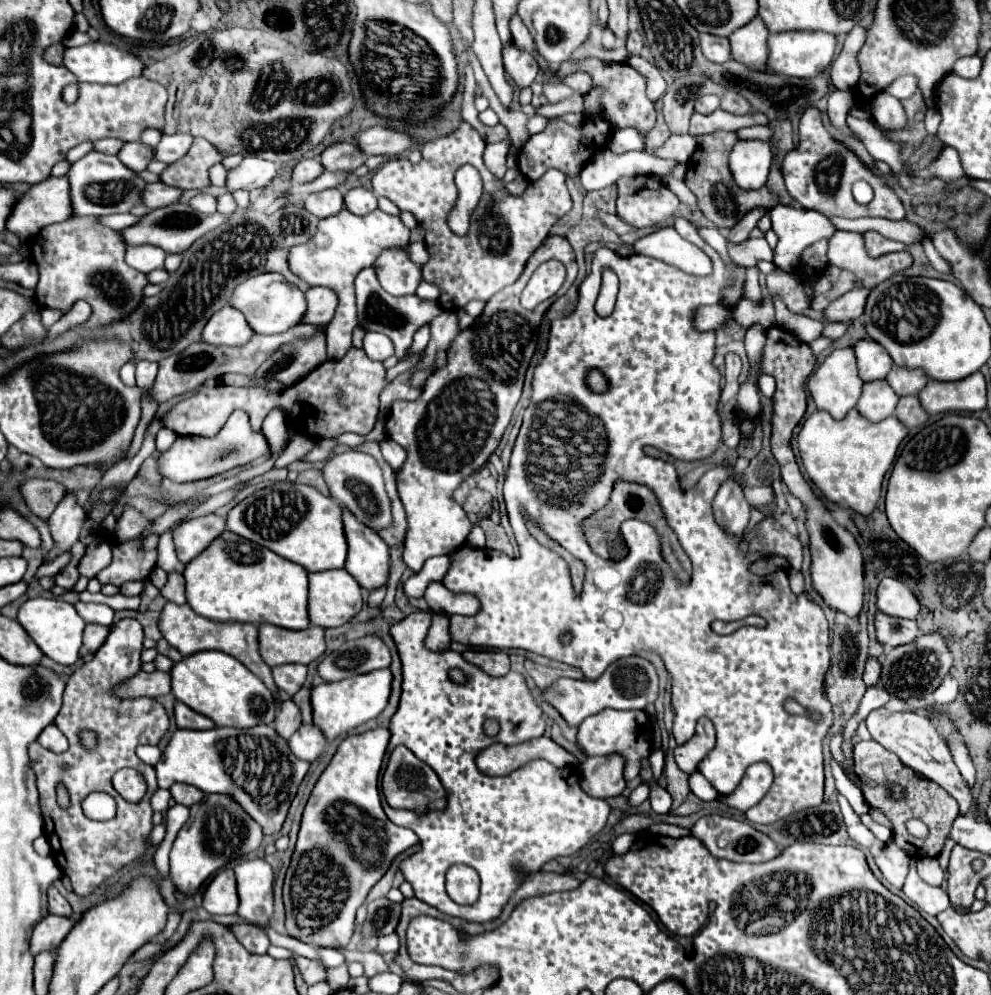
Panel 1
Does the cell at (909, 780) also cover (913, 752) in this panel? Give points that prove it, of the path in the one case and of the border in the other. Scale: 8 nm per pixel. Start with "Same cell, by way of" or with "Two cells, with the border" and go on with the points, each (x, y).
Two cells, with the border (872, 739), (879, 742), (890, 752), (897, 754), (908, 768), (933, 780), (944, 788), (958, 802), (960, 814)

